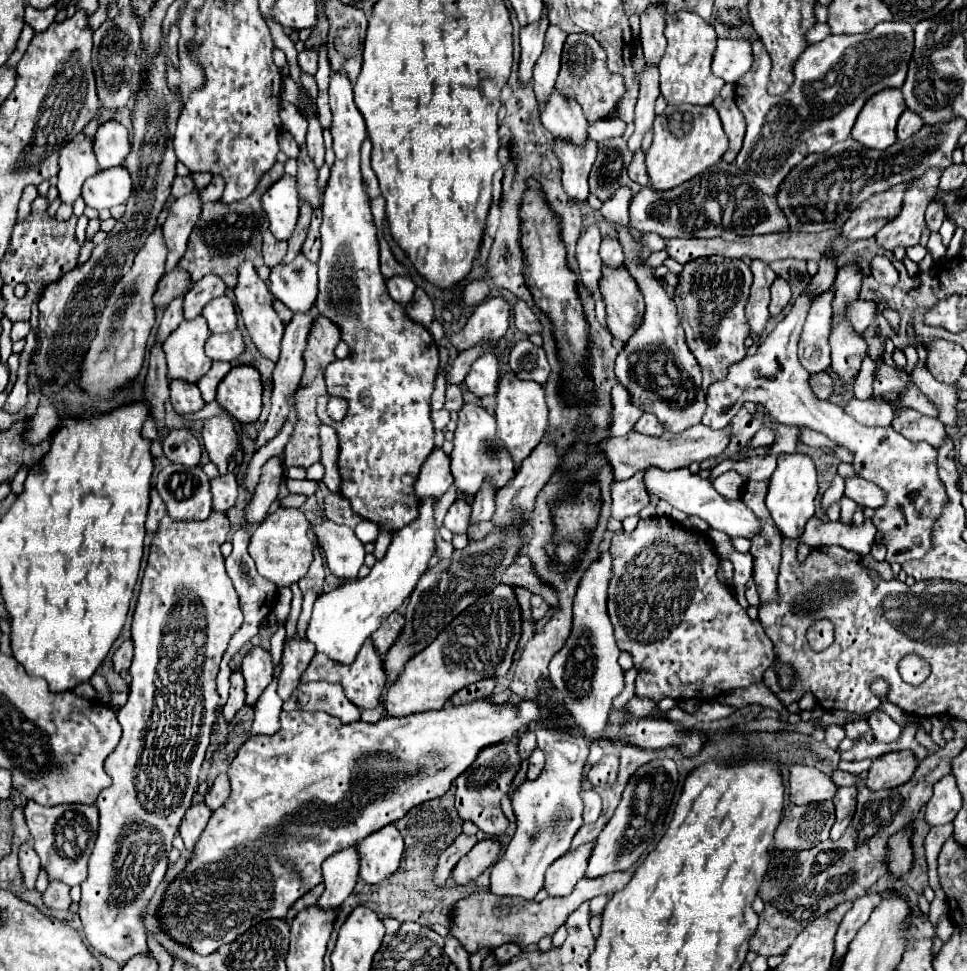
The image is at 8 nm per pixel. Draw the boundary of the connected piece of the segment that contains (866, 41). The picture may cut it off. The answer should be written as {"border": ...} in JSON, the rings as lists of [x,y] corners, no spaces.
{"border":[[[881,22],[877,28],[857,34],[857,36],[827,36],[819,44],[811,44],[801,58],[795,64],[795,82],[791,90],[787,90],[783,96],[769,96],[767,82],[763,84],[763,72],[767,70],[767,50],[761,40],[753,44],[755,64],[753,68],[737,82],[735,88],[735,102],[741,108],[745,120],[747,120],[747,134],[743,148],[737,156],[737,166],[745,174],[749,174],[755,182],[755,186],[775,196],[779,190],[779,184],[787,176],[787,172],[799,164],[807,154],[811,152],[827,152],[835,142],[843,142],[849,138],[849,132],[855,124],[857,114],[861,112],[863,104],[877,92],[885,88],[901,88],[905,82],[909,60],[913,56],[913,26],[907,22]]]}

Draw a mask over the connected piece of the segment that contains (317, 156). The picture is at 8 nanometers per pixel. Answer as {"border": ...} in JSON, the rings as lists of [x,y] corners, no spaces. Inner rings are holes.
{"border":[[[306,117],[308,121],[307,130],[307,150],[313,164],[317,168],[323,166],[323,158],[325,158],[325,146],[323,146],[323,128],[317,118]]]}

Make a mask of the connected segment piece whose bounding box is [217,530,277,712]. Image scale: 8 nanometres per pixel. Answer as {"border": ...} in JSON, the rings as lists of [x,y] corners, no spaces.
{"border":[[[237,530],[235,534],[233,534],[233,540],[231,540],[231,544],[233,544],[233,552],[227,556],[227,560],[225,560],[225,566],[227,566],[227,574],[229,574],[229,578],[233,580],[233,586],[235,586],[235,590],[237,590],[237,594],[239,594],[239,600],[241,600],[241,610],[243,610],[243,616],[245,616],[245,622],[243,622],[243,626],[239,628],[239,632],[231,638],[231,642],[229,642],[229,648],[227,648],[227,652],[225,652],[225,656],[223,656],[223,660],[221,660],[221,666],[219,666],[219,674],[217,674],[217,692],[219,692],[219,696],[221,696],[221,702],[219,702],[219,708],[217,708],[217,712],[221,712],[221,708],[223,708],[223,704],[227,702],[227,696],[229,696],[229,676],[231,676],[231,668],[229,668],[229,660],[253,638],[253,636],[257,636],[259,634],[259,630],[261,630],[261,624],[267,620],[267,616],[271,614],[271,610],[273,610],[273,602],[275,602],[275,592],[277,592],[277,586],[273,584],[273,582],[269,582],[269,580],[265,580],[263,576],[259,576],[257,574],[257,570],[255,570],[255,562],[253,562],[253,558],[249,556],[249,552],[247,552],[247,546],[249,546],[249,532],[245,532],[245,530]]]}

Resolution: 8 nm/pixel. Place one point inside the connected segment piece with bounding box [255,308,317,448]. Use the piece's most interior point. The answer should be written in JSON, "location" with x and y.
{"location":[287,373]}

